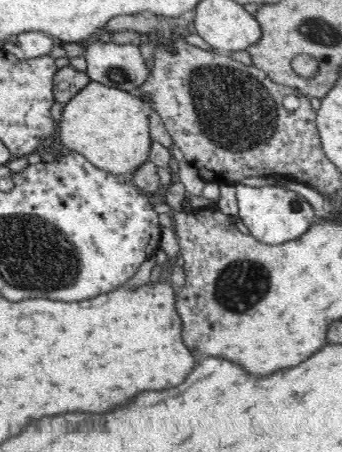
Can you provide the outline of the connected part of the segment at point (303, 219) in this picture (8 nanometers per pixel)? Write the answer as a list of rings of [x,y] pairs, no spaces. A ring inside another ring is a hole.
[[[239,184],[237,188],[237,202],[239,202],[239,226],[253,234],[253,238],[257,242],[263,242],[267,246],[277,246],[277,244],[287,244],[291,240],[297,240],[299,236],[305,236],[309,226],[315,224],[317,220],[317,210],[313,210],[313,206],[299,196],[293,190],[287,188],[279,188],[275,184]]]

